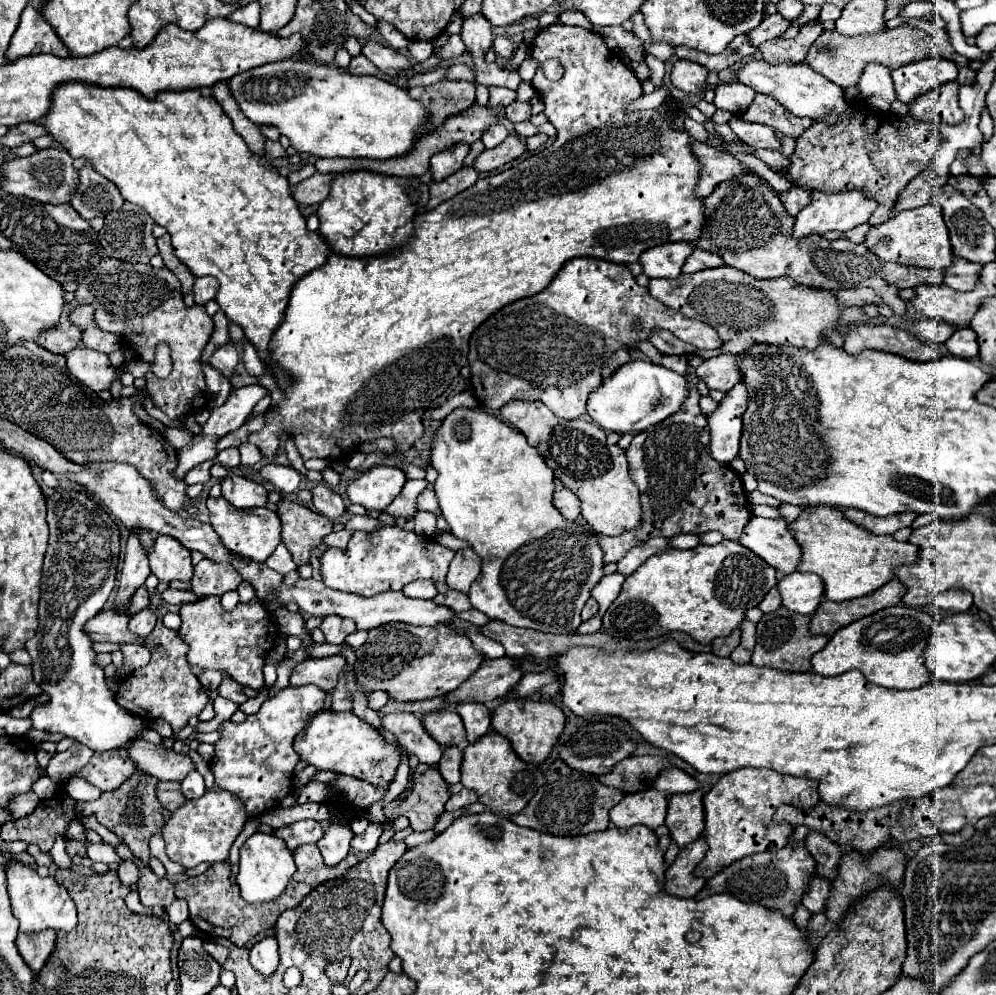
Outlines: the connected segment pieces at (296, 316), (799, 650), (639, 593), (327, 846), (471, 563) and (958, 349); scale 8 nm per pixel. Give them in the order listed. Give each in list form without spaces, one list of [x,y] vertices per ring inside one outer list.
[[[558,22],[558,24],[552,24],[552,26],[538,32],[538,36],[534,38],[534,44],[532,44],[532,56],[538,62],[544,62],[548,58],[558,58],[564,66],[564,76],[560,82],[550,82],[544,76],[542,68],[536,72],[536,76],[532,80],[534,90],[538,92],[538,96],[542,98],[542,102],[546,106],[544,114],[548,116],[548,122],[552,122],[554,128],[558,130],[554,144],[550,144],[542,152],[528,156],[526,160],[520,160],[510,170],[480,178],[472,188],[468,188],[468,192],[456,194],[452,200],[436,206],[434,210],[428,210],[424,214],[416,214],[414,216],[414,234],[404,246],[400,246],[392,252],[380,254],[380,256],[362,256],[362,258],[350,258],[350,256],[346,258],[346,256],[332,252],[332,254],[328,254],[328,260],[324,266],[308,272],[306,276],[302,276],[294,284],[294,288],[290,292],[284,320],[280,322],[280,326],[272,334],[272,342],[268,348],[270,360],[286,372],[286,376],[290,378],[290,384],[284,388],[284,400],[274,404],[272,408],[268,408],[262,414],[262,418],[266,422],[264,428],[248,434],[248,442],[256,444],[262,452],[262,456],[272,458],[278,454],[278,450],[282,446],[282,442],[280,442],[282,434],[290,436],[294,440],[294,446],[298,448],[298,452],[302,454],[304,460],[308,460],[308,458],[348,460],[358,450],[360,444],[370,442],[370,440],[378,440],[378,438],[396,438],[396,454],[408,452],[424,432],[422,414],[432,406],[432,400],[436,400],[450,386],[450,382],[460,374],[460,368],[468,364],[468,340],[470,340],[472,332],[488,316],[492,316],[498,308],[504,308],[506,304],[510,304],[518,298],[542,292],[552,282],[556,272],[562,268],[562,264],[576,258],[576,256],[594,256],[594,258],[610,260],[616,264],[628,264],[628,262],[636,262],[638,256],[644,252],[644,248],[648,250],[652,246],[658,246],[664,242],[676,242],[676,240],[694,242],[700,236],[702,222],[704,222],[704,206],[702,206],[702,200],[698,200],[694,196],[694,186],[698,184],[700,164],[698,164],[696,156],[692,154],[690,136],[688,136],[688,132],[674,130],[656,110],[632,112],[632,114],[626,112],[626,104],[642,96],[642,84],[638,82],[634,72],[628,66],[624,66],[620,56],[614,54],[612,50],[608,50],[608,46],[604,44],[604,38],[592,30],[586,30],[580,26],[566,26],[566,24]]]
[[[780,606],[776,612],[768,612],[762,616],[762,620],[756,624],[756,648],[752,652],[752,664],[754,666],[768,666],[784,672],[808,672],[810,670],[810,658],[822,650],[828,642],[826,634],[812,634],[808,630],[810,616],[796,614],[784,606]]]
[[[722,540],[714,546],[690,548],[690,550],[668,550],[650,556],[634,574],[624,580],[620,596],[610,604],[602,618],[602,626],[608,634],[626,638],[632,642],[660,638],[668,632],[686,632],[700,644],[710,644],[714,638],[728,636],[744,620],[744,612],[762,602],[770,588],[776,586],[776,570],[766,564],[758,554],[746,546],[730,540]]]
[[[340,822],[330,824],[330,828],[324,832],[322,840],[318,840],[318,848],[328,866],[336,866],[340,860],[344,860],[348,856],[352,836],[354,836],[354,832],[348,824],[340,824]]]
[[[458,550],[448,566],[448,586],[468,594],[470,584],[480,574],[480,558],[472,550]]]
[[[960,328],[946,340],[946,346],[948,346],[950,354],[954,354],[958,358],[972,358],[978,354],[976,332],[972,328]]]

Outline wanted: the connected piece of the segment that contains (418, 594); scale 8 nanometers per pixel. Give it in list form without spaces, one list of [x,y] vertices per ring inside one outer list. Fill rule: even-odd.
[[[418,580],[418,582],[412,582],[404,588],[404,592],[412,598],[434,598],[438,592],[436,592],[436,584],[432,584],[432,580]]]

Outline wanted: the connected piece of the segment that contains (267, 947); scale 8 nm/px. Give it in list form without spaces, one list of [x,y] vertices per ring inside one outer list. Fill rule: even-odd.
[[[264,938],[258,944],[252,946],[250,950],[250,964],[254,966],[254,970],[258,970],[264,976],[272,976],[272,972],[276,972],[278,968],[278,944],[276,938]]]

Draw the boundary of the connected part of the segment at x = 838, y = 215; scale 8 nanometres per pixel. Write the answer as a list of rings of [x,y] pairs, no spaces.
[[[812,190],[812,200],[810,204],[796,216],[796,224],[794,224],[794,236],[802,238],[802,236],[810,236],[810,234],[824,234],[830,230],[838,230],[838,232],[846,232],[858,224],[864,224],[870,220],[872,212],[876,210],[876,200],[868,198],[864,192],[860,190],[844,190],[844,192],[820,192],[820,190]]]

